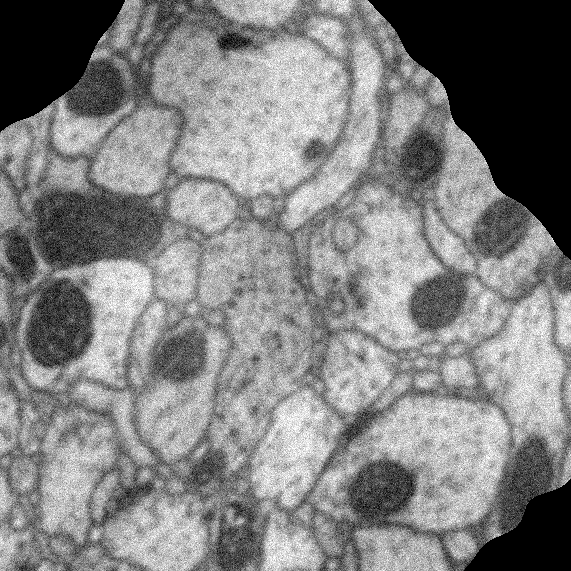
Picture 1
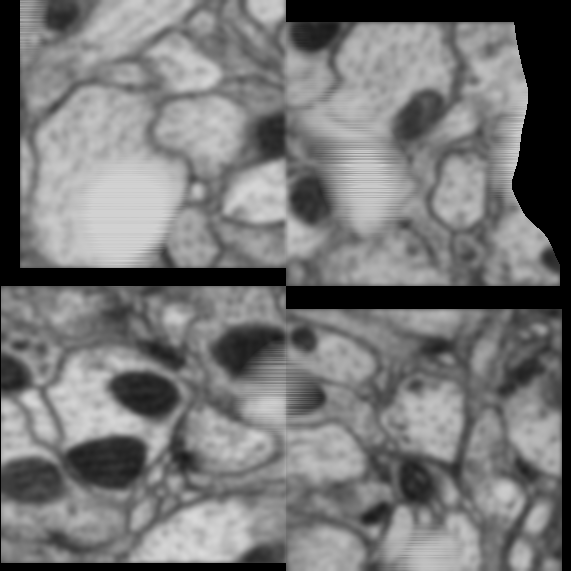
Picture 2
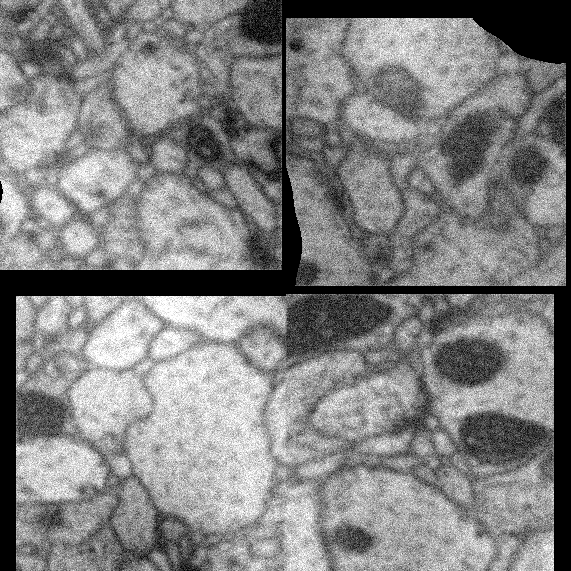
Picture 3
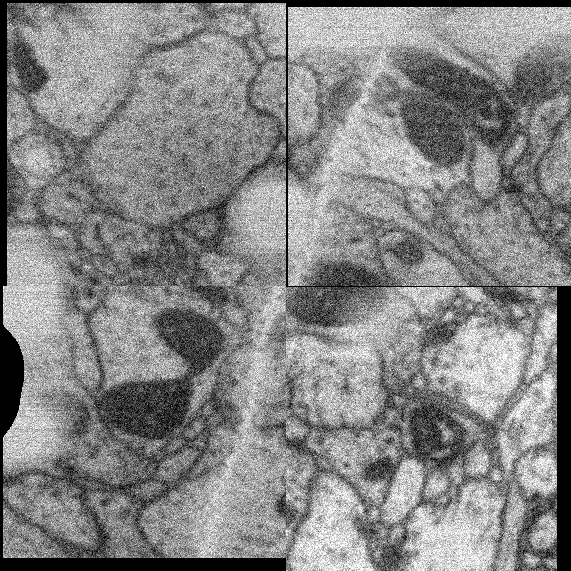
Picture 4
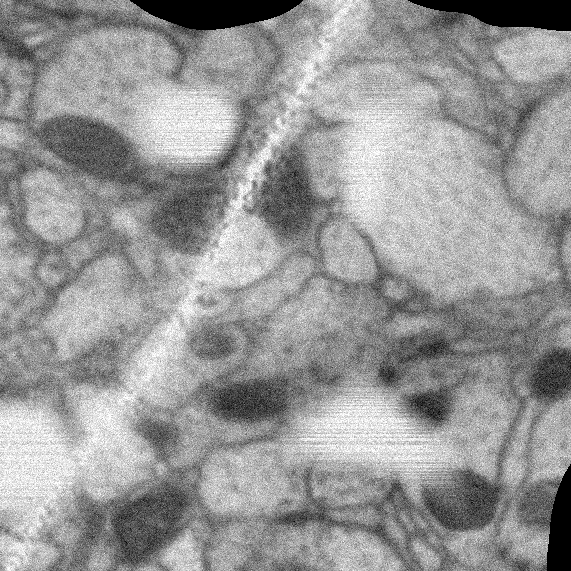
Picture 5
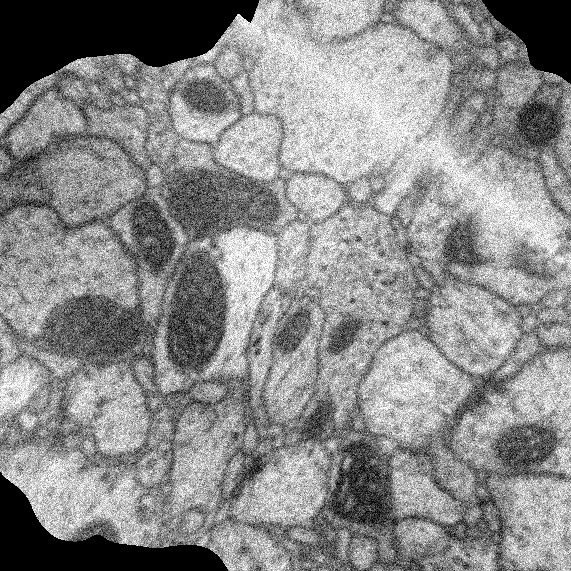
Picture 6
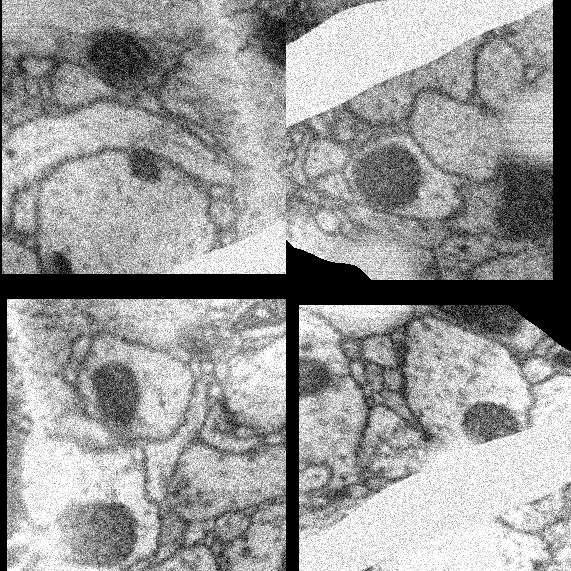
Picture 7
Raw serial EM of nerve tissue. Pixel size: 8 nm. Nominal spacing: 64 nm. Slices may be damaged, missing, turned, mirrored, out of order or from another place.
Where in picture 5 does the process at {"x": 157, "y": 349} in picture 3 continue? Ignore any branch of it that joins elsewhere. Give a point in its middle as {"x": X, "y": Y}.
{"x": 423, "y": 95}

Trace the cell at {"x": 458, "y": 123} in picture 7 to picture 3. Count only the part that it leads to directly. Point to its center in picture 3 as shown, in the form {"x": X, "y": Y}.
{"x": 101, "y": 404}

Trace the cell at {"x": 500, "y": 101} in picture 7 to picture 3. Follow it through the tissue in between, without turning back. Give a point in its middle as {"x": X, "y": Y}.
{"x": 134, "y": 525}

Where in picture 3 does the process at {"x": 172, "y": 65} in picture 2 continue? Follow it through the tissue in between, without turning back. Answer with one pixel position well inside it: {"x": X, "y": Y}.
{"x": 126, "y": 335}

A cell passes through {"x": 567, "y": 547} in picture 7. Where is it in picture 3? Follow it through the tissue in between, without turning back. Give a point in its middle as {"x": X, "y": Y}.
{"x": 248, "y": 196}

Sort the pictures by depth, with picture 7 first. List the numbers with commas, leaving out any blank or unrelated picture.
7, 1, 6, 5, 4, 2, 3

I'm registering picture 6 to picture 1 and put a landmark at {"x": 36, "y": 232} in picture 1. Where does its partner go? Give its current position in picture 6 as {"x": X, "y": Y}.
{"x": 169, "y": 197}

